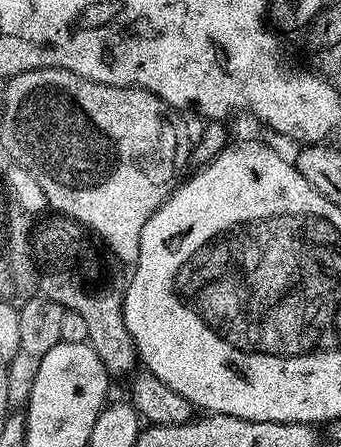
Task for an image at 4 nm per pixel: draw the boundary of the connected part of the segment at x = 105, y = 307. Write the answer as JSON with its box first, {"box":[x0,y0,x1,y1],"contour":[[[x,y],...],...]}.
{"box":[40,274,139,379],"contour":[[[63,274],[60,277],[42,277],[40,281],[41,296],[60,303],[62,308],[80,315],[84,318],[84,324],[88,327],[86,341],[100,355],[100,363],[104,363],[107,373],[111,378],[118,379],[125,373],[133,374],[139,364],[138,352],[134,346],[132,335],[128,335],[128,327],[124,323],[124,311],[122,310],[122,295],[124,292],[123,278],[110,277],[103,289],[95,293],[89,293],[73,276]]]}

